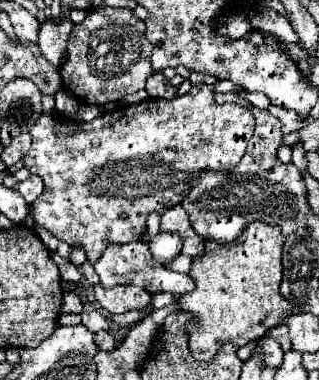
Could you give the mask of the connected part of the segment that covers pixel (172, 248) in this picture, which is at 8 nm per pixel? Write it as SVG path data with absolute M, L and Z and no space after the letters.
M158 232L152 242L150 242L150 252L156 260L160 260L162 264L172 262L174 258L180 256L182 252L182 240L178 238L178 234L172 232Z

